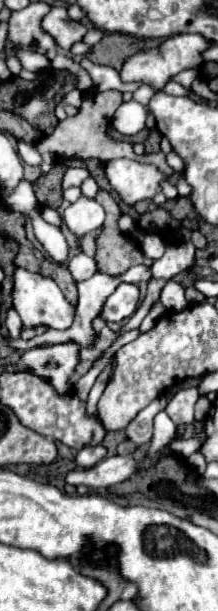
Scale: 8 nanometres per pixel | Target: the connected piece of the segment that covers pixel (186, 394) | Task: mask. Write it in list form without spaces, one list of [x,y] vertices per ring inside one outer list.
[[[189,386],[177,392],[177,396],[167,404],[165,412],[171,416],[171,420],[175,424],[187,424],[193,422],[193,408],[195,402],[199,400],[199,392],[197,386]]]

